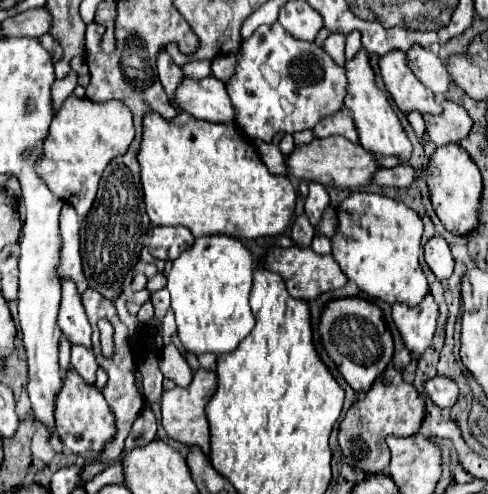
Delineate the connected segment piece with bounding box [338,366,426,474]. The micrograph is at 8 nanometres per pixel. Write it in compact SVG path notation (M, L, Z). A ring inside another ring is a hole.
M388 366L386 372L372 384L366 398L352 404L352 408L346 412L344 420L340 422L338 446L342 450L342 456L350 466L360 468L366 474L386 472L390 464L390 448L386 446L384 438L414 436L422 426L424 414L426 414L426 402L418 394L414 384L404 382L402 374L392 366Z

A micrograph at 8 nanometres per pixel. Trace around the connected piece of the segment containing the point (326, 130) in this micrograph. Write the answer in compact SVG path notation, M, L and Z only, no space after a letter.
M340 110L332 116L326 116L322 122L318 122L314 126L314 134L318 138L324 138L324 136L332 136L332 134L342 134L344 138L356 142L358 140L358 134L356 134L356 128L354 128L354 122L352 118L348 116L346 110Z

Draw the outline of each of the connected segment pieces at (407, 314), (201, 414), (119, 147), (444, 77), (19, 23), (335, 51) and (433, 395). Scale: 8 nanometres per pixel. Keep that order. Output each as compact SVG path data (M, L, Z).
M424 296L424 300L416 308L408 308L406 304L394 304L392 318L402 334L406 348L410 352L422 354L432 344L438 320L438 304L432 296Z
M198 370L194 372L194 380L188 388L174 386L166 390L162 396L162 426L174 440L180 440L186 446L198 446L204 454L210 452L210 428L206 418L206 404L210 396L216 392L216 372L212 370Z
M70 94L50 124L50 134L44 140L44 156L38 160L36 170L56 196L72 204L78 216L86 216L96 198L98 180L104 168L110 160L124 154L132 140L132 112L122 102L110 100L98 104Z
M414 44L406 52L406 62L408 62L410 70L414 72L414 76L418 80L422 80L422 84L428 86L434 94L444 94L448 90L450 74L436 54Z
M46 6L22 12L18 16L12 16L10 20L2 22L2 32L6 36L38 38L42 34L48 34L50 28L52 28L52 16Z
M330 34L322 44L322 48L336 60L338 66L344 66L344 60L346 60L344 58L344 40L346 40L344 34Z
M434 376L432 380L428 380L424 384L424 392L440 408L450 408L458 400L458 386L456 386L456 382L448 380L444 376Z

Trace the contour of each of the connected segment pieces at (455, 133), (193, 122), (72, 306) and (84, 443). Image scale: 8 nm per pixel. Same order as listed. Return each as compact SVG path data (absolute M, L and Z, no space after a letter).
M442 100L442 108L444 112L440 116L424 116L428 136L436 146L458 144L462 138L468 136L472 128L472 118L460 104L454 104L450 100Z
M158 112L144 114L144 134L138 152L140 182L146 202L146 212L154 226L186 226L194 236L228 234L238 240L254 240L260 236L276 236L290 224L296 190L286 176L268 172L258 156L258 150L238 124L208 124L184 112L172 120L164 120Z
M70 278L62 280L62 304L60 304L58 326L62 328L62 334L70 338L72 344L82 344L92 348L90 342L92 328L80 300L80 292L76 290L76 284Z
M74 368L62 376L62 388L56 394L54 418L56 418L56 434L60 436L64 448L74 454L80 454L86 460L94 460L104 450L104 444L112 440L112 436L116 434L114 416L102 392L94 384L82 380Z

